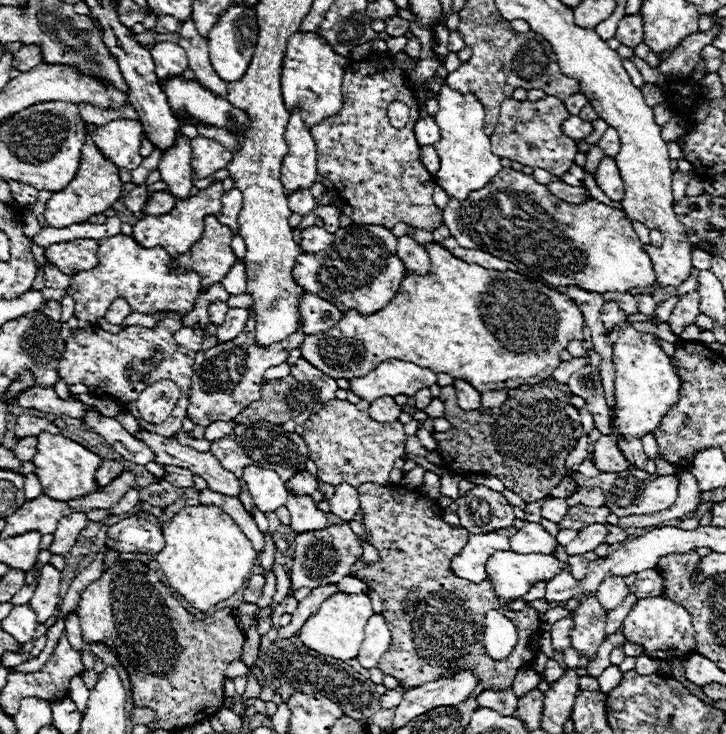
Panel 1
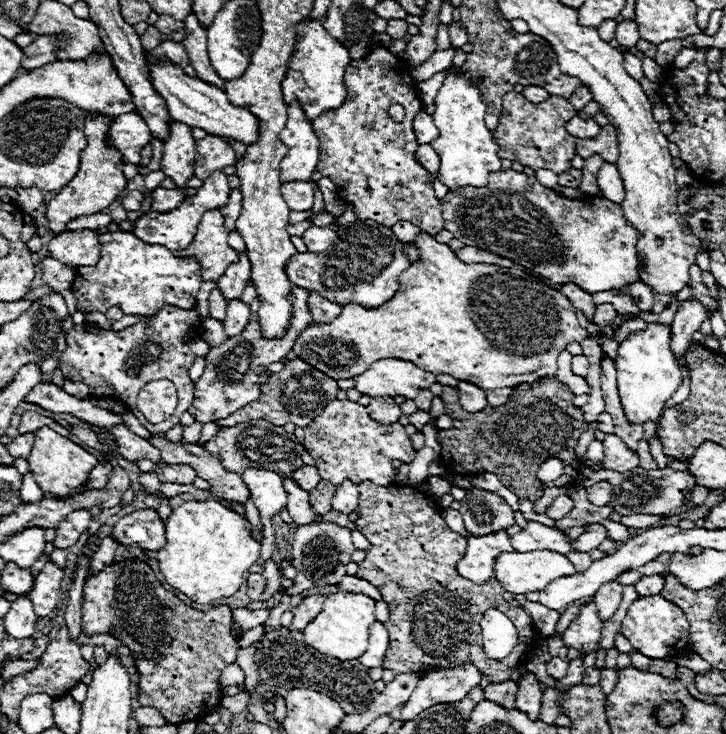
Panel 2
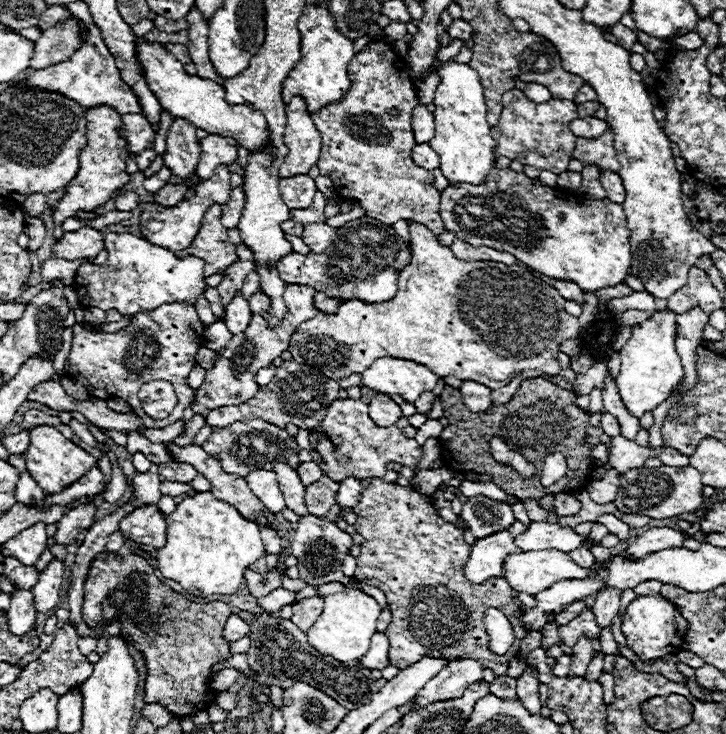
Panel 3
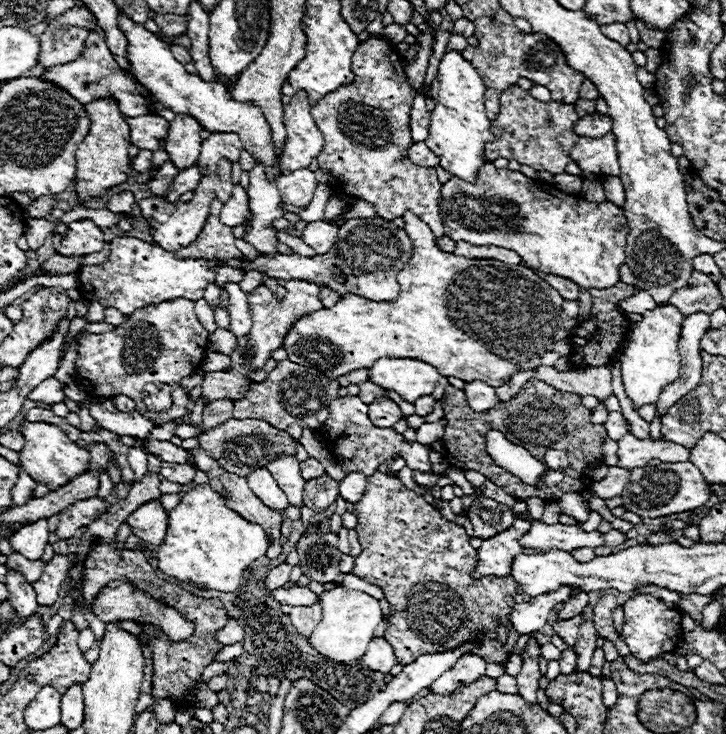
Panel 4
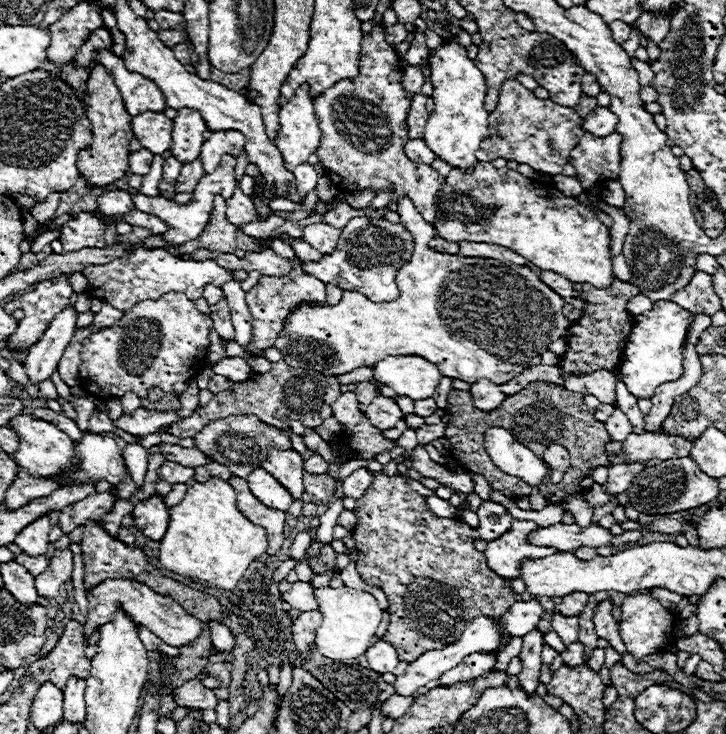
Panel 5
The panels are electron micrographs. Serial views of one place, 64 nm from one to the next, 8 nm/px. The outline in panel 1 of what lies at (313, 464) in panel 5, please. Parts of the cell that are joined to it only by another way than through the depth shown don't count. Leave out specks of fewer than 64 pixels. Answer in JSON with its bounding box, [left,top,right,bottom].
[285,470,318,496]

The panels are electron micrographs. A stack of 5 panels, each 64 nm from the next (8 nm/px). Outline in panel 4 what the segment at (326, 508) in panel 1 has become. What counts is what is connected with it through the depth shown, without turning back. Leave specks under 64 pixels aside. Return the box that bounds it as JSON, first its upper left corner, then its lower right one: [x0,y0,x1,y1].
[304,474,338,512]

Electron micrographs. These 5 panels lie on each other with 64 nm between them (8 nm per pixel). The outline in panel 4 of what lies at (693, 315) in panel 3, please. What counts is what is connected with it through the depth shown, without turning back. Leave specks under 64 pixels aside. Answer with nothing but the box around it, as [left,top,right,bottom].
[656,312,710,416]

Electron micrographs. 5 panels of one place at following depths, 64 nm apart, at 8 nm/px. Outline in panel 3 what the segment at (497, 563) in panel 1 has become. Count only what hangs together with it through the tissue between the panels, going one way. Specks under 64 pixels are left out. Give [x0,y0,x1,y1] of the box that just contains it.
[504,550,588,594]

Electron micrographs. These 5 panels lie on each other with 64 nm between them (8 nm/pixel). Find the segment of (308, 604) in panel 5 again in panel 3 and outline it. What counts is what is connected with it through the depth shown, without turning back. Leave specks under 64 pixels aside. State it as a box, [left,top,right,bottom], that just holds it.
[258,588,296,612]

